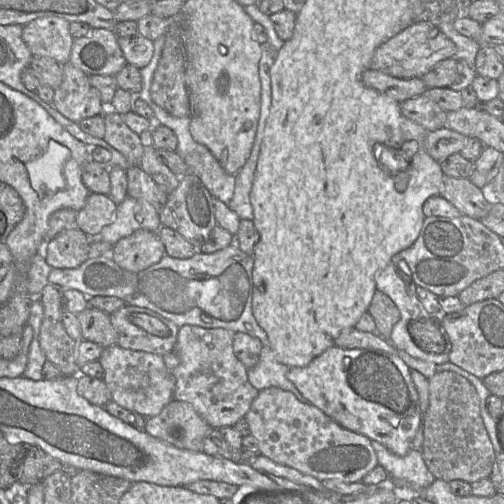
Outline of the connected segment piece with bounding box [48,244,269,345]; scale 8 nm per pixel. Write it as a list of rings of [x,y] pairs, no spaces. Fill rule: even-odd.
[[[237,244],[215,253],[197,252],[188,259],[177,259],[167,254],[160,262],[140,272],[130,272],[121,268],[111,255],[89,257],[79,267],[73,269],[53,268],[48,281],[63,288],[82,292],[87,297],[112,296],[126,304],[147,308],[169,319],[178,327],[195,325],[204,328],[224,328],[234,333],[247,333],[269,345],[269,336],[258,322],[253,309],[254,257],[243,252]]]

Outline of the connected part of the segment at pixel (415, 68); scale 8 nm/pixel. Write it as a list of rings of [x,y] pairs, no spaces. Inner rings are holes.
[[[415,20],[375,50],[368,68],[397,78],[422,77],[438,62],[453,57],[455,52],[455,44],[437,26],[428,20]]]

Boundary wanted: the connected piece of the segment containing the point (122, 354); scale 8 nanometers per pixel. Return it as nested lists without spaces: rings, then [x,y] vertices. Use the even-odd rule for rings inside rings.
[[[113,345],[104,348],[98,360],[105,371],[104,382],[112,400],[121,407],[150,418],[159,415],[174,400],[176,380],[163,356]]]

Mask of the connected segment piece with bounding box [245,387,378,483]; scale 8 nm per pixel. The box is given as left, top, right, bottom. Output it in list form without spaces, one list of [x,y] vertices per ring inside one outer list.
[[[270,387],[261,390],[245,418],[250,425],[251,435],[259,442],[262,455],[320,481],[338,479],[346,483],[361,482],[363,477],[378,465],[371,439],[345,429],[316,406],[300,402],[293,393],[281,388]]]

